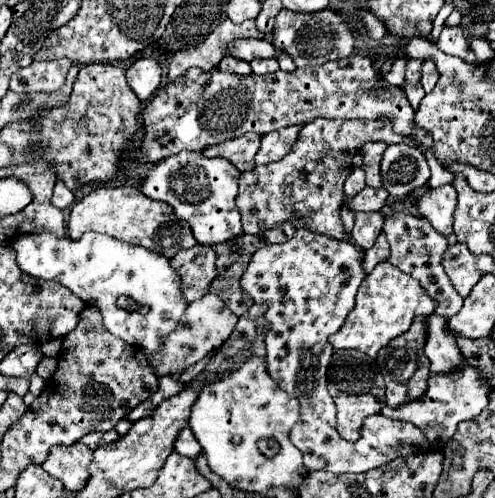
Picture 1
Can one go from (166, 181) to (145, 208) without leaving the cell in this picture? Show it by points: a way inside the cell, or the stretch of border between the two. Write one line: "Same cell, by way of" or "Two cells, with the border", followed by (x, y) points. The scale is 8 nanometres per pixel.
Two cells, with the border (137, 185), (146, 197), (164, 201), (164, 203), (172, 207), (176, 217), (191, 224), (192, 233), (196, 238), (197, 244)

